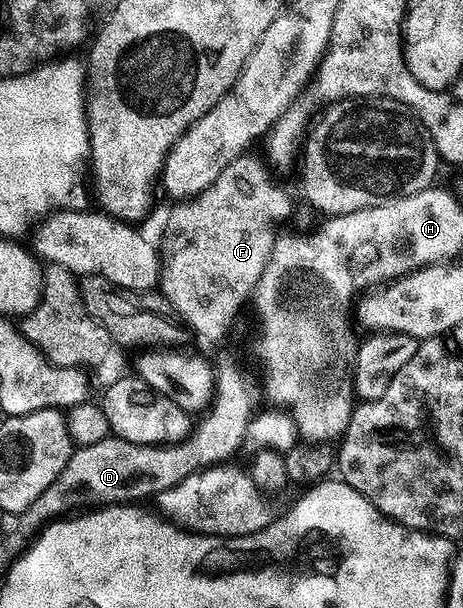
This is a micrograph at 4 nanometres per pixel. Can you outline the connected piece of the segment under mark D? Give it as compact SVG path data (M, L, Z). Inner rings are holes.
M222 352L218 356L218 364L213 365L214 369L214 394L210 399L208 407L201 413L202 421L193 425L192 431L185 440L179 440L177 444L168 444L159 446L156 444L137 444L136 442L128 442L121 440L116 435L109 435L106 440L96 442L95 445L84 445L75 447L72 458L68 460L68 466L64 468L56 478L56 482L52 482L52 486L48 486L48 490L44 490L44 494L40 494L40 498L36 498L36 502L32 502L32 506L28 506L28 510L21 513L20 520L26 528L34 528L38 530L53 518L61 517L63 514L71 513L80 504L82 506L105 506L107 504L129 504L131 502L142 502L145 496L161 497L164 490L168 490L172 486L176 486L180 482L184 482L184 478L188 478L197 472L203 472L205 468L213 468L216 464L225 464L238 452L238 447L242 443L247 443L248 433L250 430L250 422L256 415L254 403L258 400L258 392L254 389L254 378L244 368L242 364L230 352Z

